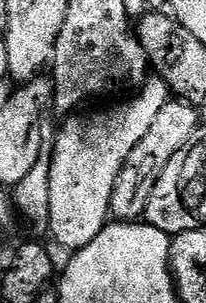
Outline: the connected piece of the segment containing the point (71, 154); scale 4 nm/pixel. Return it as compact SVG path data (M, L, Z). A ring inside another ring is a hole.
M151 79L142 85L137 93L138 100L126 104L123 108L114 108L111 112L102 112L95 120L86 120L82 114L74 114L63 128L59 127L56 139L53 141L54 154L49 157L51 162L51 206L48 231L54 235L54 240L62 248L77 250L88 246L88 242L99 239L107 227L106 216L111 215L110 201L114 198L114 187L118 175L122 173L124 165L135 155L134 147L150 136L150 127L160 114L160 110L171 99L172 93L163 80Z

